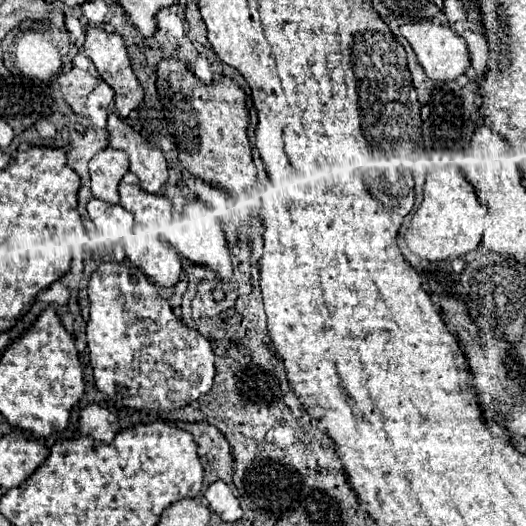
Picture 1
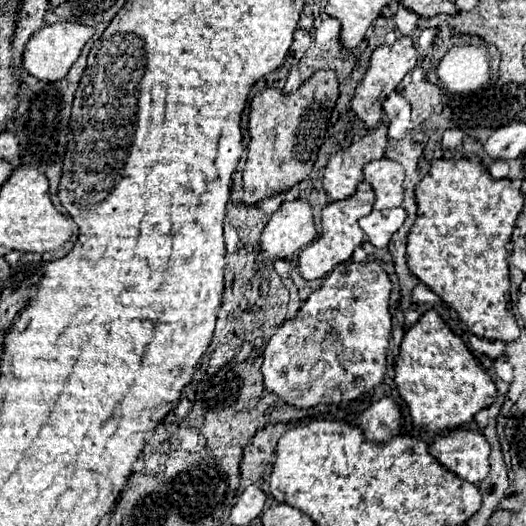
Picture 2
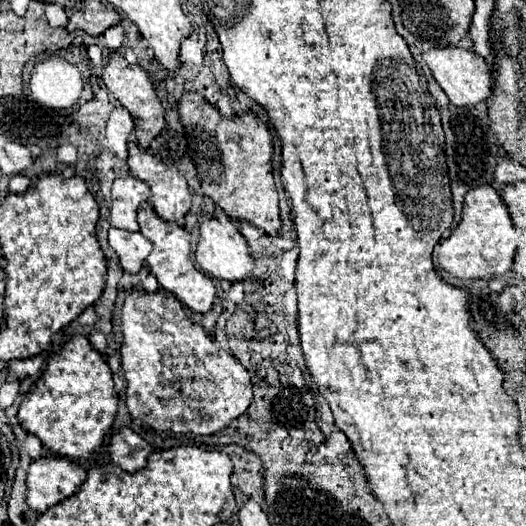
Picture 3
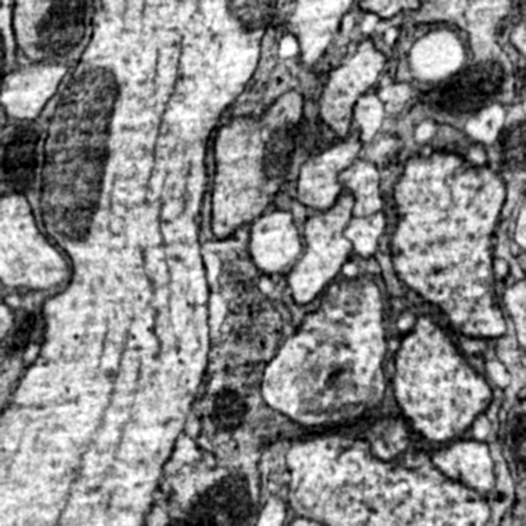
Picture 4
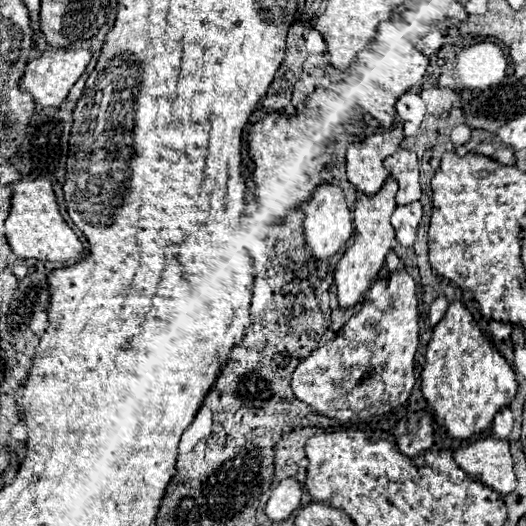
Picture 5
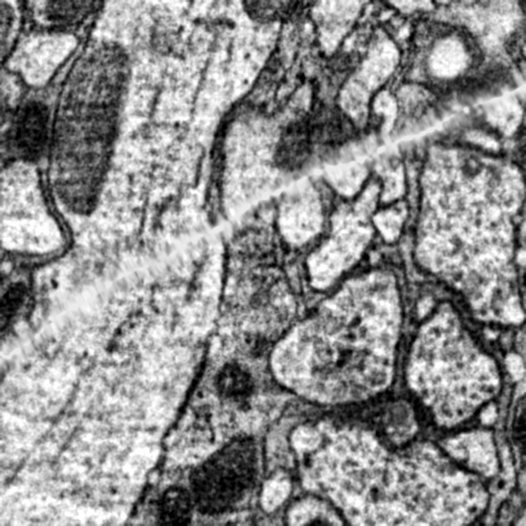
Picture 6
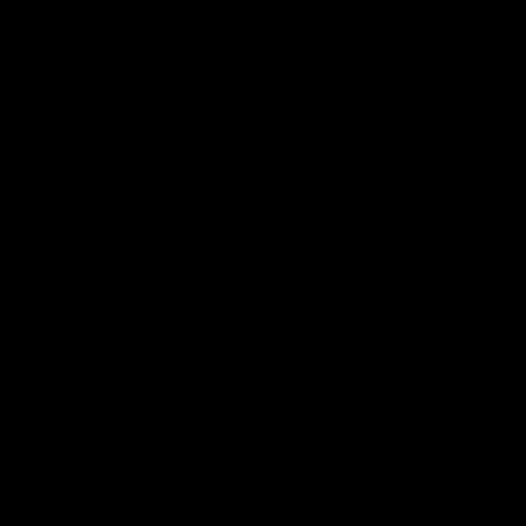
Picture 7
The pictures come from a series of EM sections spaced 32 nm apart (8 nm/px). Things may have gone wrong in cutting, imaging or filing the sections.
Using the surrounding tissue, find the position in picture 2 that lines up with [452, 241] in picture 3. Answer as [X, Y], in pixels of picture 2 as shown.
[56, 217]

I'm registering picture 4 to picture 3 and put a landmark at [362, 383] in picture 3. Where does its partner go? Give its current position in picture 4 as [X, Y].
[154, 390]

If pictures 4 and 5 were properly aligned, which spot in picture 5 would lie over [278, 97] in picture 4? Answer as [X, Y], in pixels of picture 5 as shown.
[311, 91]

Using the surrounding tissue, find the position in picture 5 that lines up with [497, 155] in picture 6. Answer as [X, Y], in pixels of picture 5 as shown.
[507, 163]

